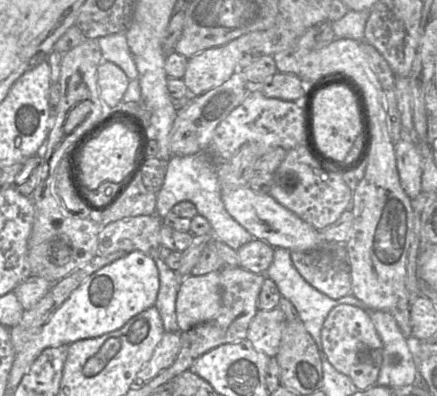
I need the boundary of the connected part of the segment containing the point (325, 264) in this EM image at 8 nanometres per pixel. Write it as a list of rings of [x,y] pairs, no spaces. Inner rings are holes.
[[[329,243],[322,250],[291,251],[290,256],[299,274],[319,292],[334,300],[352,294],[345,245]]]

